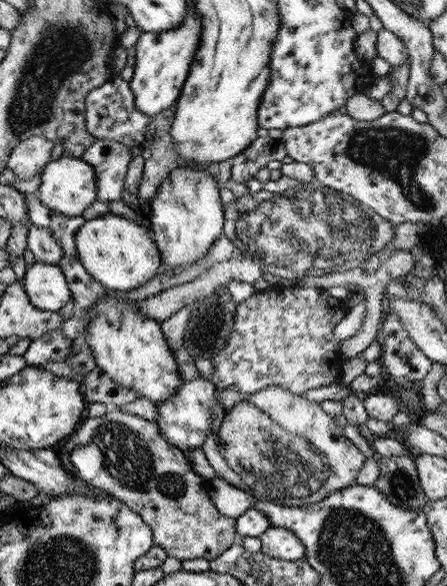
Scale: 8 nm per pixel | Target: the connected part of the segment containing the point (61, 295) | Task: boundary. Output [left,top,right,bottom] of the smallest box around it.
[20,263,71,312]

